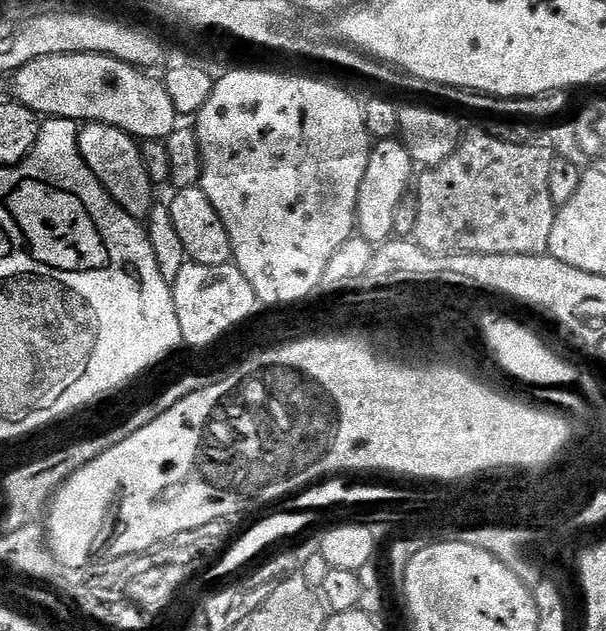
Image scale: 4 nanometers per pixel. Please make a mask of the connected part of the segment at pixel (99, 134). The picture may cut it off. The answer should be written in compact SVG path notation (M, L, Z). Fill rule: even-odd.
M85 123L80 129L80 153L98 178L98 182L112 195L112 200L122 210L137 218L147 217L154 205L154 185L146 174L140 144L136 137L105 124Z

